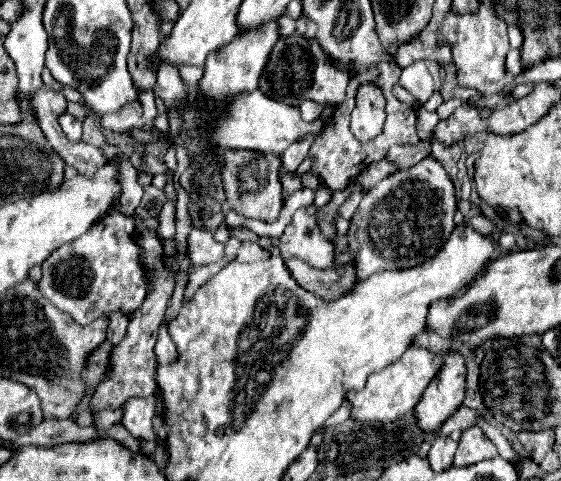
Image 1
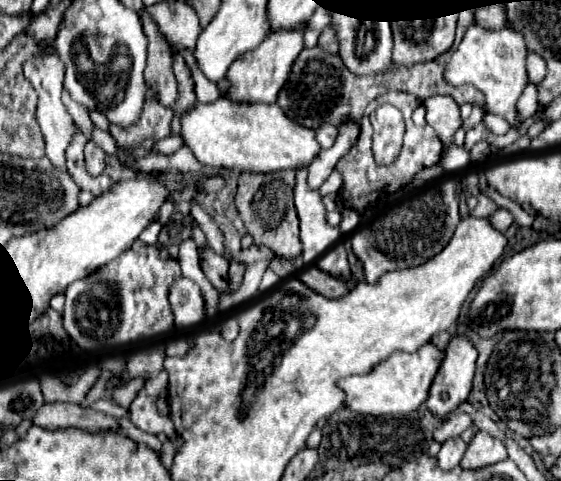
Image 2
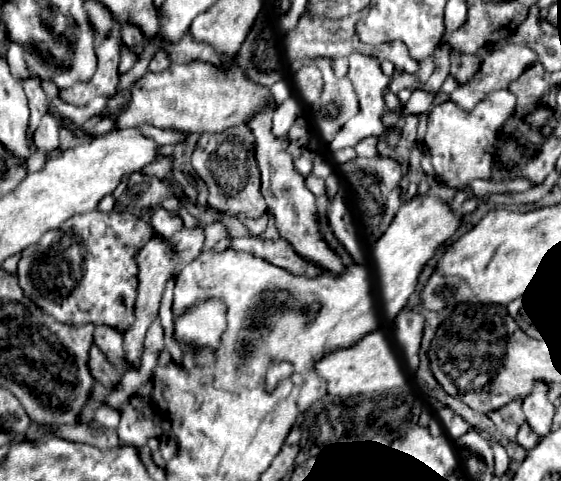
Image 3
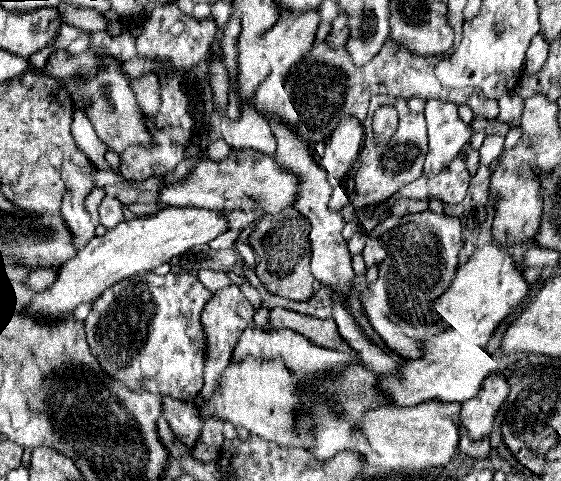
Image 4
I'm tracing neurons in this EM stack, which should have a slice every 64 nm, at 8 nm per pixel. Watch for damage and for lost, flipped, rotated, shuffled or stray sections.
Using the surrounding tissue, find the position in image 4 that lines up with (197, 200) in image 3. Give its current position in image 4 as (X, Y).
(250, 269)

